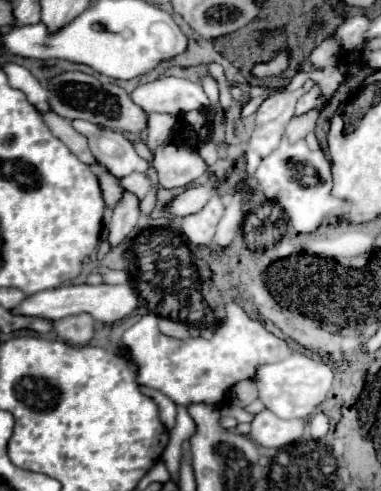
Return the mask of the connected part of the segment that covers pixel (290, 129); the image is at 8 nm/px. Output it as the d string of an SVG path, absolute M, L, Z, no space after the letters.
M308 112L308 114L304 114L304 116L292 118L292 120L288 122L288 126L286 126L286 136L288 136L290 140L300 140L300 138L304 138L308 132L314 130L316 118L318 118L318 112Z

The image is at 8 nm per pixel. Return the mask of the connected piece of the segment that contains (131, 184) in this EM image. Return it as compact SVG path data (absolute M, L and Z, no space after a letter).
M132 172L130 176L126 176L122 180L122 186L124 186L124 190L132 192L136 198L144 200L144 196L150 190L150 178L146 174L142 174L142 172Z

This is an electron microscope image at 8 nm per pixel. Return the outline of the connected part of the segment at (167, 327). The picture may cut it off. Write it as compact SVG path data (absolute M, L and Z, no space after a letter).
M160 320L158 326L160 326L160 332L170 336L170 338L176 338L176 340L188 340L188 338L192 338L192 334L188 332L186 324L178 324L174 320Z

